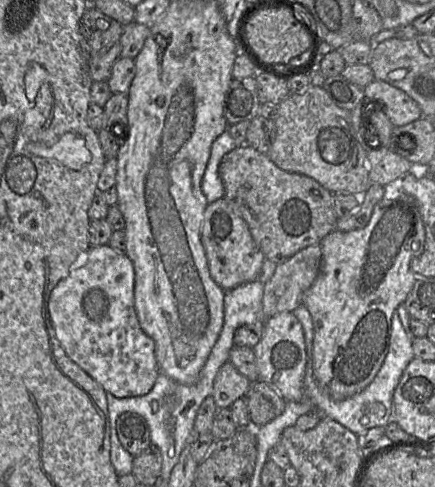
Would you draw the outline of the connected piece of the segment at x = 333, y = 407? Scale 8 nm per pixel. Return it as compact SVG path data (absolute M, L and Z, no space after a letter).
M395 310L391 320L391 338L388 353L376 377L365 389L344 400L332 399L315 380L311 359L309 359L305 366L304 375L305 396L309 398L321 417L327 417L338 422L357 436L366 434L374 427L385 427L389 421L394 421L392 420L392 399L394 390L405 368L409 362L415 358L412 349L413 337L414 336L407 335Z

